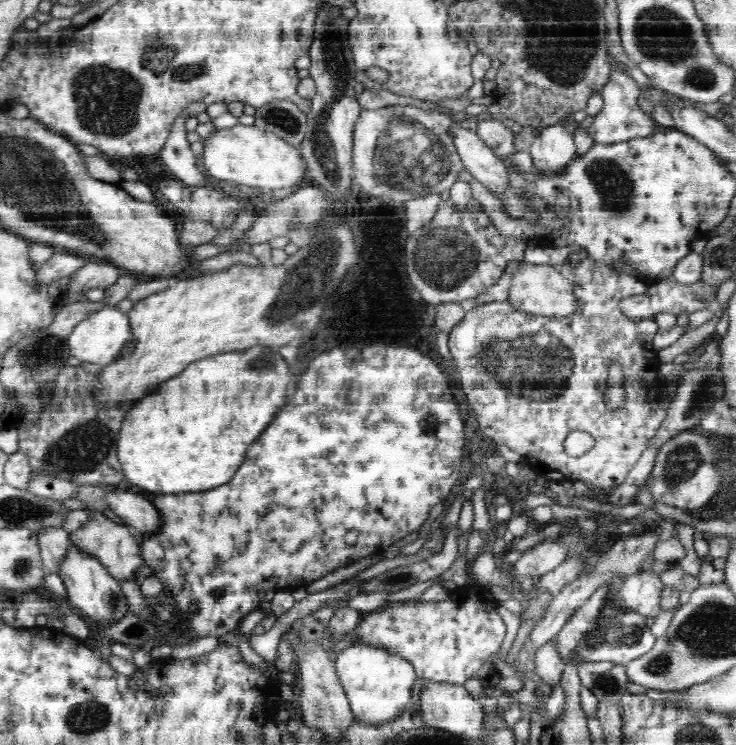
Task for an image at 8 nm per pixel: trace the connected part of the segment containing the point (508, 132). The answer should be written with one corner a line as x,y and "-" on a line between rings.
496,119
481,120
476,123
475,133
482,138
500,160
515,165
508,162
508,159
517,153
514,146
516,129
511,128
509,123
498,122

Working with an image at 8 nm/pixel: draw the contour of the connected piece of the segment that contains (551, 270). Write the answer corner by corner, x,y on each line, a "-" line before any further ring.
522,263
514,267
510,279
508,302
523,312
544,317
566,316
577,306
577,297
567,278
556,266

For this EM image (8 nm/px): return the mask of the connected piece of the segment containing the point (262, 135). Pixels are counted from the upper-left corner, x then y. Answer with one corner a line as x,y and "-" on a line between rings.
238,122
231,128
216,129
204,140
202,166
206,166
207,174
214,176
217,185
230,181
260,190
287,189
306,179
306,167
299,149
271,132
260,130
255,124

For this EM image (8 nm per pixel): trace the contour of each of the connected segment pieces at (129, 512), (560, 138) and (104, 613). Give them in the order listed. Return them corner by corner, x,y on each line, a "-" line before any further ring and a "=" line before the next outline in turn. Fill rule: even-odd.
121,485
108,486
106,503
124,524
137,534
156,534
162,528
158,509
150,499
139,493
129,492
=
562,123
544,127
528,149
533,165
539,170
560,170
577,155
574,135
=
70,544
66,556
60,564
58,574
66,587
68,602
78,608
81,615
89,616
96,622
114,622
114,620
119,621
126,616
129,604
122,587
120,587
120,581
117,581
106,570
96,556
90,556

